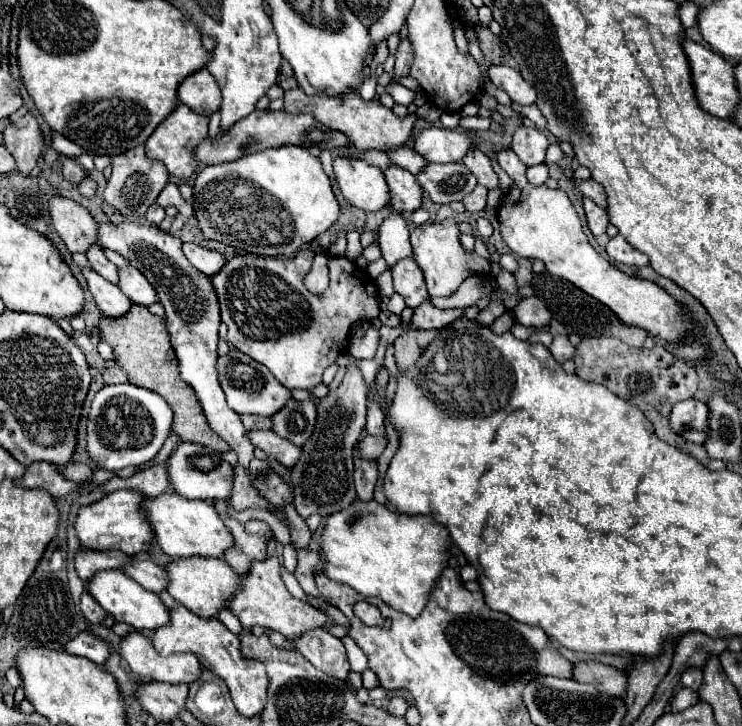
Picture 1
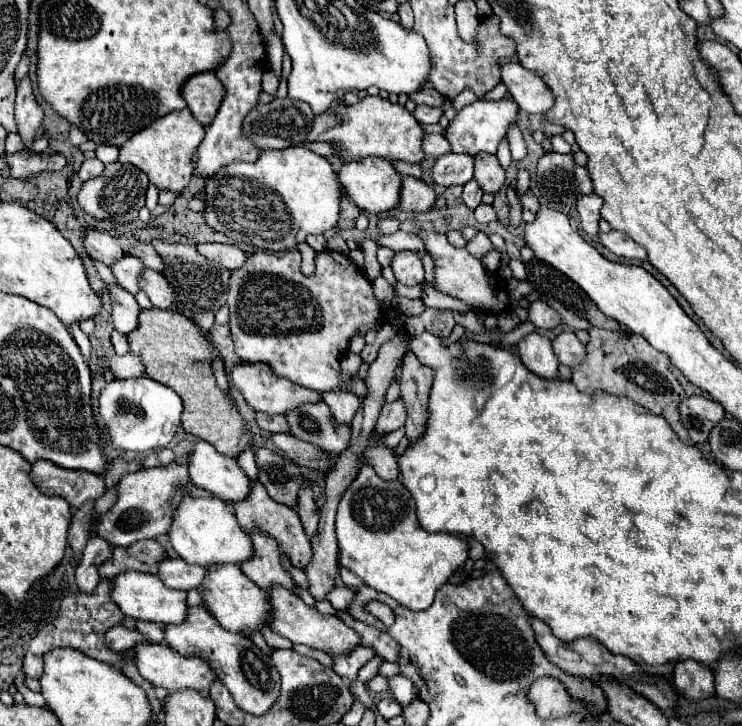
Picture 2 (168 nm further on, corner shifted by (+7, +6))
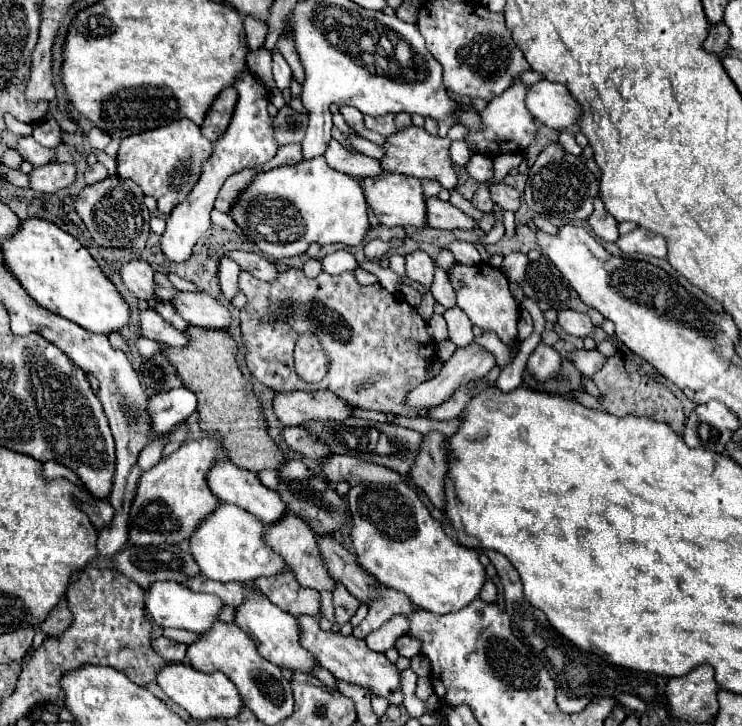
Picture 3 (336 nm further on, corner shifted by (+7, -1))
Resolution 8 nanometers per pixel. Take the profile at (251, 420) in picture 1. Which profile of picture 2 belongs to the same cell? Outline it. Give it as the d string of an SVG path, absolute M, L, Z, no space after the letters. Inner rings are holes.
M256 413L256 423L260 429L268 433L288 433L288 423L284 415L268 415L268 413Z

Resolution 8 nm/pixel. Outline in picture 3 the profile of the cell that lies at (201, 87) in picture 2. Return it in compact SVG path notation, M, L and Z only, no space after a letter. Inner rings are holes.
M230 86L230 88L220 92L220 96L214 100L210 112L204 118L202 134L210 142L216 142L224 134L224 128L228 128L228 120L232 118L232 108L234 106L236 106L236 92Z

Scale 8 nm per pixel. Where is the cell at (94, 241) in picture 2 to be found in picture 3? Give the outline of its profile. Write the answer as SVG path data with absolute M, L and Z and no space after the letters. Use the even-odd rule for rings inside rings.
M136 258L128 264L124 264L120 270L120 276L124 280L124 284L142 300L152 300L156 298L156 284L154 284L154 270L150 268L148 262Z

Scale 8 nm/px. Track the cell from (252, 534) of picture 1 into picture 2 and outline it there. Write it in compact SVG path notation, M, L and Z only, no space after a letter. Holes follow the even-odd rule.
M250 531L250 539L254 543L254 555L252 559L240 563L242 573L252 579L260 589L268 589L272 583L280 583L292 591L294 581L280 565L278 541L260 531Z

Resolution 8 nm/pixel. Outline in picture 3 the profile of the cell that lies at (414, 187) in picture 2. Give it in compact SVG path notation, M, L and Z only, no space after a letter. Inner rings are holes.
M428 198L426 210L428 210L428 224L432 228L444 228L444 230L476 230L478 228L478 222L474 218L454 208L450 202L442 202L440 198Z

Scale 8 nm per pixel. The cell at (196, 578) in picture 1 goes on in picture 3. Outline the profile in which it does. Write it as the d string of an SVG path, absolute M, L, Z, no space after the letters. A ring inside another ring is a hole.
M252 594L248 596L238 608L236 608L236 620L234 624L238 628L242 628L250 638L256 640L258 644L258 652L272 660L274 664L278 664L280 668L292 670L292 672L304 672L304 674L314 674L314 666L318 664L314 660L314 656L300 644L300 626L298 620L284 612L282 608L278 608L276 604L272 604L266 596L262 594Z

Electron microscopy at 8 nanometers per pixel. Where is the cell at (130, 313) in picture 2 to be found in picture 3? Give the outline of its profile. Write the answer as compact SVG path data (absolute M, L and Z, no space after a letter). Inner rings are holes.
M142 310L140 312L140 332L144 338L152 338L158 342L164 342L168 346L186 346L190 342L186 332L176 330L172 324L168 324L160 314L156 314L154 310Z

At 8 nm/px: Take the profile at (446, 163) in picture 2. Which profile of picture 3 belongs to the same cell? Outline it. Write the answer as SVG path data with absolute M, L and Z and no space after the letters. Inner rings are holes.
M474 154L470 158L470 164L466 168L468 176L478 180L478 182L488 182L494 178L494 162L490 156L482 156L482 154Z

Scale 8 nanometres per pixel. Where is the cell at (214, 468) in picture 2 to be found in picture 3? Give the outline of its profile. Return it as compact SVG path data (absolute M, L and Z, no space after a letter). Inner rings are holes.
M220 460L218 464L214 464L214 468L208 472L208 486L212 488L212 492L228 504L236 504L252 514L256 514L258 520L262 520L264 524L274 524L278 522L284 514L288 514L288 506L284 504L284 500L280 498L280 494L276 490L266 488L258 474L250 472L250 470L242 470L238 466L234 466L230 460Z

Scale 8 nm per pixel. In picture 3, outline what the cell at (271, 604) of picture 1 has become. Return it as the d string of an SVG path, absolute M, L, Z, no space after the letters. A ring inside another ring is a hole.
M300 616L298 624L302 628L302 646L312 652L312 656L320 662L322 668L330 670L336 680L344 680L348 684L356 684L370 694L384 696L390 700L390 704L400 706L404 700L402 694L402 676L396 664L392 664L382 652L374 652L366 646L364 640L358 640L354 636L342 636L340 632L324 632L320 630L318 622L312 616Z

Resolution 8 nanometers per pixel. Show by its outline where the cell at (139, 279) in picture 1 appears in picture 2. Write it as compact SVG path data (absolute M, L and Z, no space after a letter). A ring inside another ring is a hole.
M152 269L142 271L142 275L138 279L138 287L140 287L140 291L144 291L148 295L148 299L152 301L154 307L160 307L160 309L174 307L174 291L158 271L152 271Z

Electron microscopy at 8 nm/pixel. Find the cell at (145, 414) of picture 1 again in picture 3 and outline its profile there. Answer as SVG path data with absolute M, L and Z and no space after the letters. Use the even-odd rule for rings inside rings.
M178 388L170 392L160 392L150 396L148 408L152 414L154 434L166 434L174 424L188 418L198 408L198 398L188 388Z

